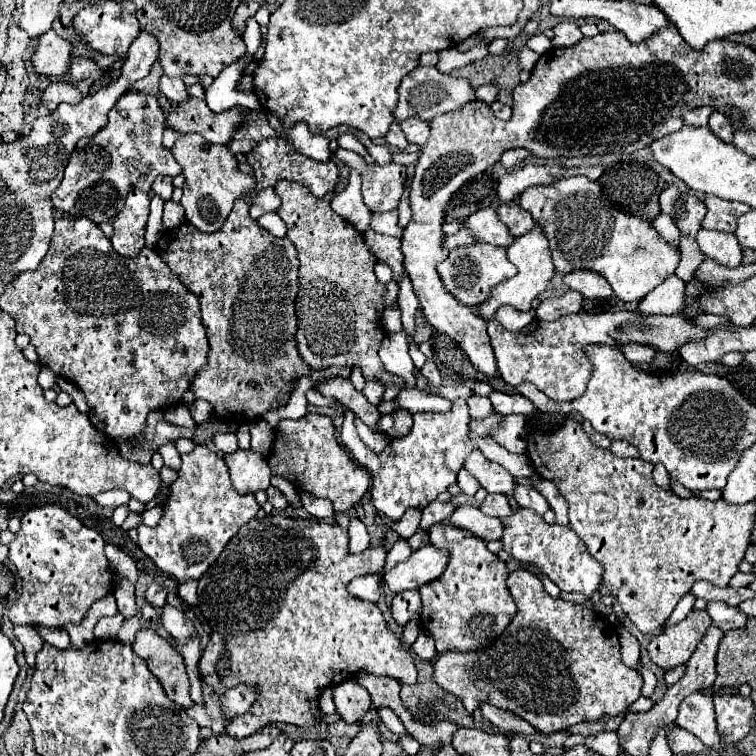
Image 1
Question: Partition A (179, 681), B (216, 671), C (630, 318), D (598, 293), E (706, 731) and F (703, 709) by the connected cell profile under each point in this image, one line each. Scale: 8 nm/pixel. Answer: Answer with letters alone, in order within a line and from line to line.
A
B
C
D
E F

